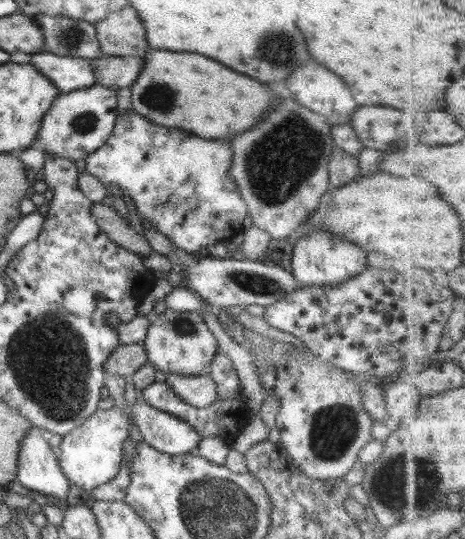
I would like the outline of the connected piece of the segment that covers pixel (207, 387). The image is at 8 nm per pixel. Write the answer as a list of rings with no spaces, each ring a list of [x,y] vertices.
[[[172,373],[166,375],[165,381],[177,398],[188,405],[203,408],[218,400],[214,382],[206,373],[200,377],[182,377]]]

